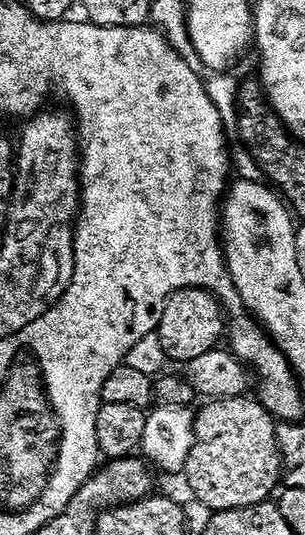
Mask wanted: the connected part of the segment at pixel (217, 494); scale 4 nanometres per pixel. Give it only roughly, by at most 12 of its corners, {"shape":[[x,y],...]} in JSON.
{"shape":[[253,396],[193,415],[183,479],[210,512],[266,501],[283,478]]}

